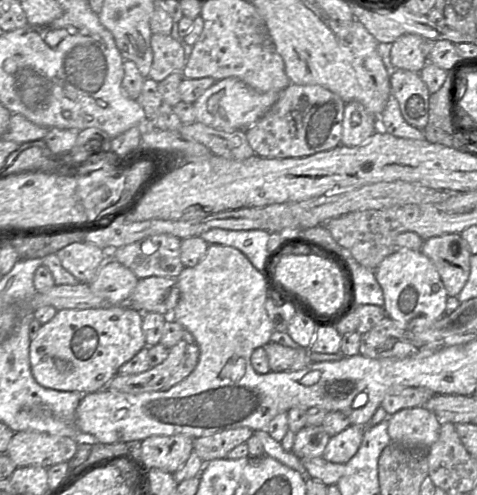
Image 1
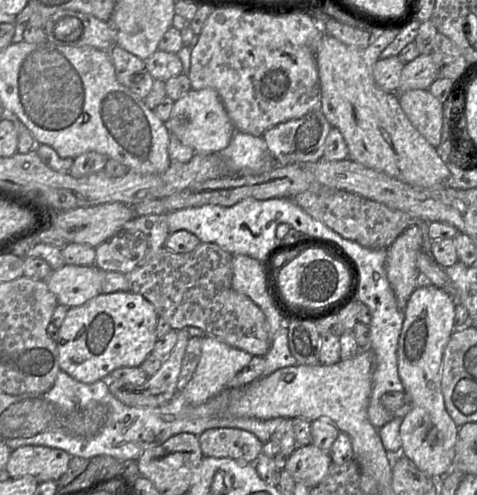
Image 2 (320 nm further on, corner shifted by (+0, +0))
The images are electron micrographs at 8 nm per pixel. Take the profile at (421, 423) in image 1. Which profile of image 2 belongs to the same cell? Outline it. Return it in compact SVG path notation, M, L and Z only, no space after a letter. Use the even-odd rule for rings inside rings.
M434 285L417 287L410 295L404 309L404 320L398 340L398 374L406 396L412 404L411 411L403 417L399 429L401 453L432 479L441 479L454 467L455 444L459 427L446 410L441 388L444 349L455 330L455 299L446 290Z

